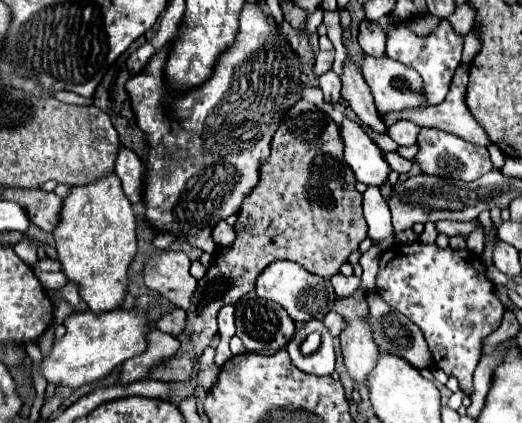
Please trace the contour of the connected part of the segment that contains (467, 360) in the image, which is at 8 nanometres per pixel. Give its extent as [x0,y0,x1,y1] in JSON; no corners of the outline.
[377,242,505,396]

